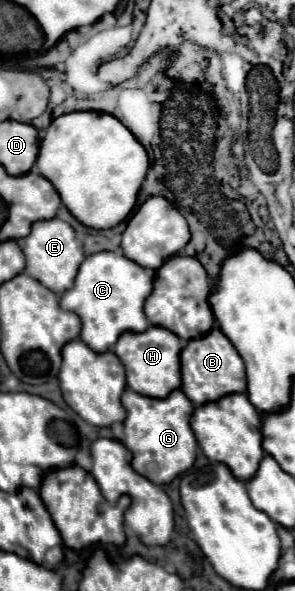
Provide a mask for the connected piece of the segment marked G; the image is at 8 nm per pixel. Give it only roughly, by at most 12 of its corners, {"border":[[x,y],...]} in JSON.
{"border":[[127,388],[123,444],[157,486],[195,464],[195,406],[181,390]]}

